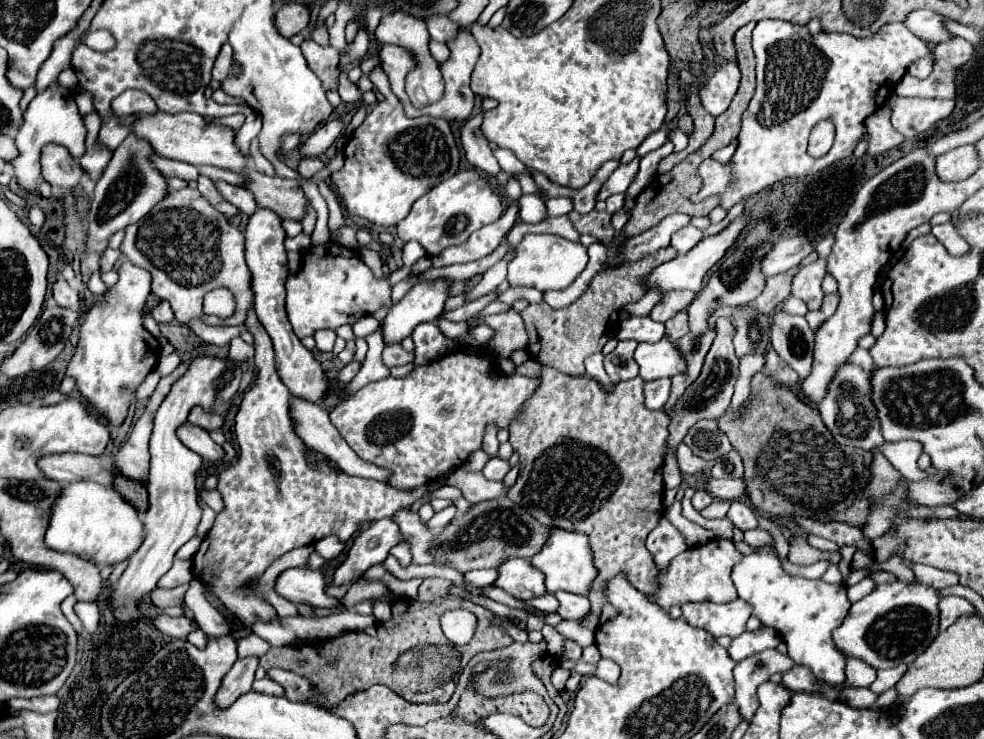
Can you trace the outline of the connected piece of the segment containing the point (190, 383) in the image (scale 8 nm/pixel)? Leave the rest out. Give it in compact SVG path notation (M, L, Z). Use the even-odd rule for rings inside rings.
M201 355L189 361L189 369L173 383L173 389L161 403L161 407L155 413L155 427L149 441L149 453L151 453L151 469L149 469L149 509L145 513L145 529L147 537L143 545L133 553L129 567L123 571L121 579L117 581L109 601L113 605L113 615L121 619L123 623L135 623L141 615L141 599L145 593L155 589L157 581L171 569L173 555L177 549L187 543L199 525L201 519L201 507L197 499L197 487L195 487L195 473L201 467L201 457L187 449L179 437L175 435L175 429L187 421L187 415L191 407L201 405L205 411L215 413L227 413L231 405L231 397L237 393L241 381L241 369L231 367L227 359Z

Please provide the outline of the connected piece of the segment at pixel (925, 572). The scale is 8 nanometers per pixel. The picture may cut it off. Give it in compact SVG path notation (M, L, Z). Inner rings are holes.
M905 561L905 563L912 570L917 580L927 585L933 585L936 589L959 584L959 578L955 573L942 571L927 565L912 563L909 561Z

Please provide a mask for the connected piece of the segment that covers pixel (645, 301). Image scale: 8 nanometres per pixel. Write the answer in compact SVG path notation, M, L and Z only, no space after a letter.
M651 289L640 300L627 304L622 312L632 316L648 316L652 308L662 299L663 295L657 289Z

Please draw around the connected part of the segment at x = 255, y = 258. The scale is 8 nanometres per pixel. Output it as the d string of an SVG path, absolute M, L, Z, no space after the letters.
M257 209L249 217L249 223L245 229L245 259L253 275L255 313L261 325L265 325L265 331L269 333L273 341L277 373L281 381L285 383L285 387L295 397L303 397L307 401L319 401L333 389L333 383L325 381L325 373L321 365L313 359L311 351L297 339L297 335L293 333L289 325L289 319L285 313L285 279L289 275L289 269L287 269L287 255L285 255L283 239L285 239L285 231L281 227L281 219L277 213L269 209Z

